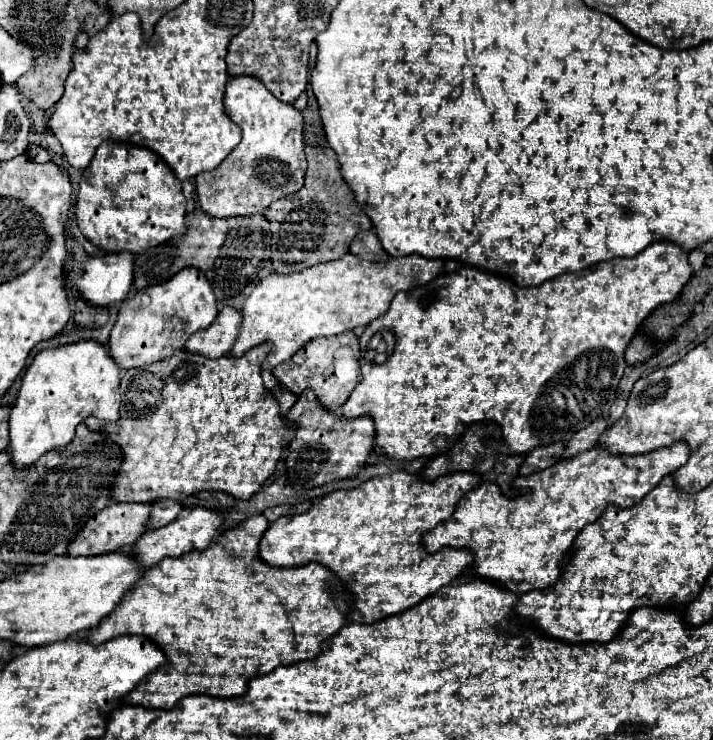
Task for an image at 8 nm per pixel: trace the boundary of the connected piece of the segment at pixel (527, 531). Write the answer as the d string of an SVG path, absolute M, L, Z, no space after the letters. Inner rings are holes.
M675 442L671 448L661 448L651 454L639 454L639 456L611 456L609 452L603 452L603 448L591 448L587 452L577 454L571 460L559 460L555 466L531 474L523 480L519 480L521 486L517 486L517 496L507 498L497 484L485 484L485 480L467 492L459 504L453 516L445 522L441 522L437 528L423 534L423 548L425 552L433 554L441 548L465 548L473 554L473 574L477 578L489 580L513 594L525 594L531 590L543 590L555 584L559 580L561 572L561 560L567 556L575 536L585 528L587 524L595 522L609 504L617 506L633 506L647 492L651 492L663 476L673 474L677 468L681 468L687 462L689 448L683 442Z

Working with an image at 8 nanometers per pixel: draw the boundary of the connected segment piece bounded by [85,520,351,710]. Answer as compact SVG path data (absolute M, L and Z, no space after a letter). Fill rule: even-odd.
M255 520L251 524L237 524L235 528L229 528L223 534L219 534L217 538L213 538L213 542L205 550L191 550L179 558L163 558L159 564L155 564L153 568L147 568L143 572L143 580L139 580L139 584L135 584L135 588L131 588L131 592L127 592L127 596L123 596L123 602L119 602L119 608L115 608L115 612L111 612L111 616L103 618L103 622L99 622L95 628L91 628L91 632L85 638L91 644L103 644L103 642L113 640L123 634L137 634L137 636L143 636L143 638L151 640L153 644L157 644L167 656L167 662L163 666L159 666L155 672L151 672L127 696L121 698L123 702L133 704L133 706L143 706L143 708L171 710L181 698L191 696L191 694L207 694L213 698L235 698L247 690L247 684L253 676L267 674L267 672L275 670L277 666L287 666L287 664L295 664L295 662L319 656L321 644L327 638L331 638L335 632L339 632L339 628L347 620L345 616L347 616L347 608L351 606L351 596L345 592L345 588L339 584L339 580L331 572L327 572L327 568L321 564L307 564L301 568L281 568L279 570L279 568L273 568L273 566L267 566L265 562L261 562L257 552L259 552L259 540L261 540L263 532L267 530L267 526L269 526L267 520Z

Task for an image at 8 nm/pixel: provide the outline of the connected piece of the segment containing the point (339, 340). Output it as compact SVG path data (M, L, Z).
M353 332L315 338L311 344L307 344L307 348L301 348L295 356L291 356L291 360L279 364L279 368L273 368L273 376L295 396L299 396L305 388L311 388L317 396L317 402L325 410L337 412L353 392L355 384L359 384L359 340Z

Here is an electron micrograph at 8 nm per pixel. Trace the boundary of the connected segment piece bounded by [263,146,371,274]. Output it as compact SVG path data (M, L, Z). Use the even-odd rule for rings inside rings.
M305 146L305 156L307 156L305 186L299 192L273 202L273 206L269 206L263 212L263 216L267 216L267 220L283 224L283 226L271 226L271 262L273 262L273 272L277 272L277 274L291 274L291 272L299 272L303 268L315 266L315 264L337 260L343 254L347 254L349 242L355 238L357 232L371 228L371 220L355 204L351 188L347 188L345 180L339 174L339 164L335 160L335 152L327 146ZM285 264L301 264L303 268L283 268Z

